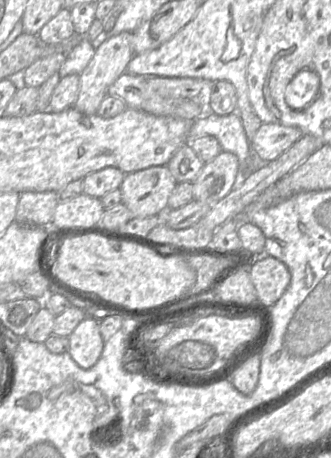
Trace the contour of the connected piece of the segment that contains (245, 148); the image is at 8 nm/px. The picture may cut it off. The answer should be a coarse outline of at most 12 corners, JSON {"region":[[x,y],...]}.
{"region":[[207,112],[192,122],[188,140],[212,135],[249,172],[269,162],[253,153],[237,112]]}

